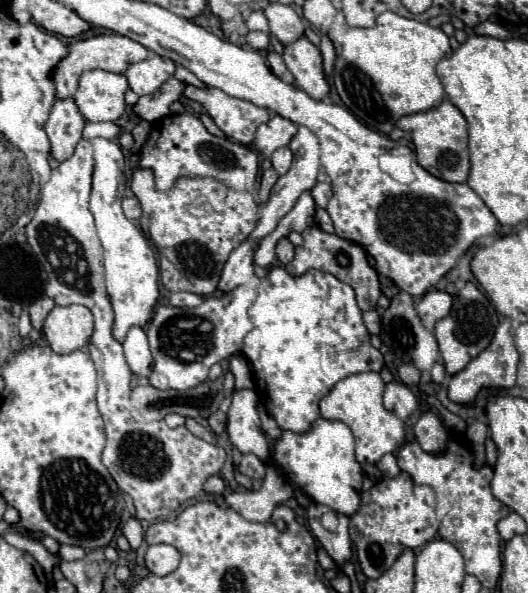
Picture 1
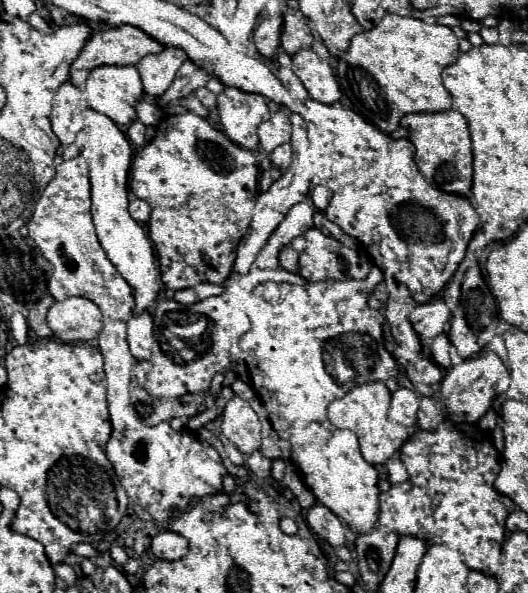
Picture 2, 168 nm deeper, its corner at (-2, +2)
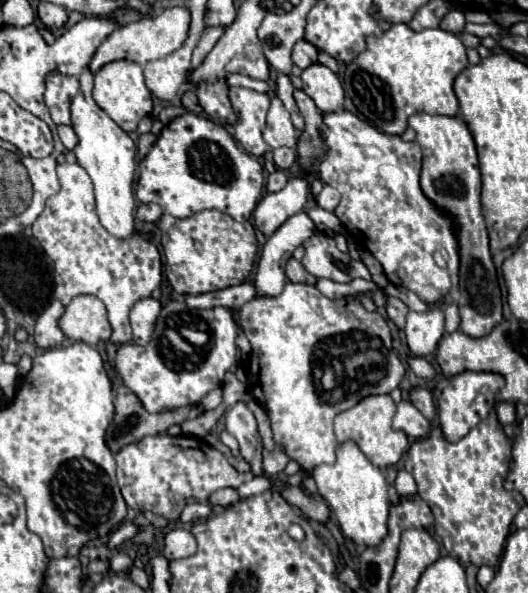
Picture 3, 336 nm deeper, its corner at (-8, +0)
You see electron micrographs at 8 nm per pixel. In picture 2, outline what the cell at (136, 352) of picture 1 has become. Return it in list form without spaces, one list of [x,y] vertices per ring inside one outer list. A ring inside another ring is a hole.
[[[142,313],[142,315],[132,315],[128,321],[128,345],[130,345],[130,353],[132,357],[136,357],[138,361],[144,361],[150,357],[152,351],[152,317],[150,313]]]

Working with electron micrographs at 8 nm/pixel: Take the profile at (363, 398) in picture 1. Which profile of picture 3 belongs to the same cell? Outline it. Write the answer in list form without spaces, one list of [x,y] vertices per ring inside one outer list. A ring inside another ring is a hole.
[[[368,395],[354,407],[342,411],[334,419],[334,433],[338,443],[342,441],[356,441],[362,453],[376,465],[376,467],[388,467],[396,465],[404,451],[408,449],[408,435],[404,431],[394,431],[392,429],[392,417],[396,413],[396,403],[392,401],[390,395]]]

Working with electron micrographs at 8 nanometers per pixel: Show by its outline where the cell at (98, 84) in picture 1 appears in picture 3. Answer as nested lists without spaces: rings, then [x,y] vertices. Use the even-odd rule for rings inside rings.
[[[112,61],[94,75],[94,101],[116,121],[126,133],[136,131],[140,119],[152,113],[152,93],[148,91],[142,67],[132,61]]]

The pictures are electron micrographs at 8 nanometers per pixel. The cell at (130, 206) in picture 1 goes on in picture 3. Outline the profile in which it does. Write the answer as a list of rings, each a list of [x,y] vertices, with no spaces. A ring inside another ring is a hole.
[[[142,203],[138,205],[138,211],[136,211],[136,217],[140,221],[148,221],[148,223],[156,223],[160,217],[162,217],[162,207],[156,205],[156,203]]]

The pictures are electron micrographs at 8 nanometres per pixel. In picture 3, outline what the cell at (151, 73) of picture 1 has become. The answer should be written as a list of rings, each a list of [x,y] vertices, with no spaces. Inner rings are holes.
[[[192,33],[178,51],[170,53],[164,59],[150,61],[144,67],[146,87],[152,91],[154,97],[164,101],[176,97],[176,91],[186,81],[186,71],[190,69],[190,57],[192,57]]]

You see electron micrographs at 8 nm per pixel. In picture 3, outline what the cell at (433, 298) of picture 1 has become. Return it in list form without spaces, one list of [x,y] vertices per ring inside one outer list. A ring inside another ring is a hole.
[[[430,307],[424,313],[410,311],[406,317],[406,343],[410,351],[418,357],[434,355],[438,341],[444,335],[444,311],[440,307]]]

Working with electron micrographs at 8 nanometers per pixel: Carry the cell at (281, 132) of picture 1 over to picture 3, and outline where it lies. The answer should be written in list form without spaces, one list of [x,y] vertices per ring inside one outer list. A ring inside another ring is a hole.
[[[278,97],[272,99],[272,107],[268,111],[264,141],[272,149],[282,147],[282,145],[296,149],[296,143],[298,143],[298,133],[296,133],[292,121],[290,121],[290,113],[284,109],[284,105],[282,105],[282,101]]]

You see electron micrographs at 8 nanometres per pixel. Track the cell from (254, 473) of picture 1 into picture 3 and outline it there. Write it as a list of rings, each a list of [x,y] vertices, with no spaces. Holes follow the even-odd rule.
[[[280,449],[266,451],[264,453],[264,463],[262,463],[264,465],[264,475],[268,475],[268,477],[280,475],[284,471],[286,463],[288,463],[288,455],[284,451],[280,451]]]

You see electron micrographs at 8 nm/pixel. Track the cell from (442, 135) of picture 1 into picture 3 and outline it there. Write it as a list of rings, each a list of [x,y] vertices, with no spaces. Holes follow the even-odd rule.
[[[414,113],[408,119],[408,125],[416,131],[416,141],[422,147],[422,175],[420,187],[428,199],[432,199],[440,209],[456,217],[458,223],[458,243],[460,243],[460,331],[468,337],[486,337],[500,321],[502,321],[502,299],[500,299],[500,285],[496,267],[492,263],[492,255],[488,249],[488,233],[484,227],[484,217],[480,209],[480,171],[478,171],[478,153],[472,139],[472,133],[464,119],[460,117],[444,117],[444,115],[428,115],[428,113]]]

